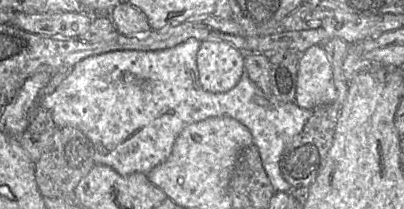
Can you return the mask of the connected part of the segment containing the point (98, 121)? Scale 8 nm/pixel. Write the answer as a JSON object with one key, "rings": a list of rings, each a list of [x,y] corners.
{"rings":[[[190,38],[164,50],[116,50],[89,56],[76,63],[55,90],[42,95],[37,104],[50,112],[57,128],[70,126],[81,130],[93,145],[95,164],[110,166],[122,176],[135,172],[147,174],[156,165],[164,162],[169,157],[177,136],[187,125],[216,116],[234,118],[249,129],[252,142],[259,151],[263,168],[274,190],[293,190],[281,175],[279,161],[294,138],[302,132],[313,110],[303,109],[295,102],[281,102],[273,95],[266,96],[246,73],[227,92],[213,93],[204,90],[199,82],[196,65],[200,45],[200,41]]]}

